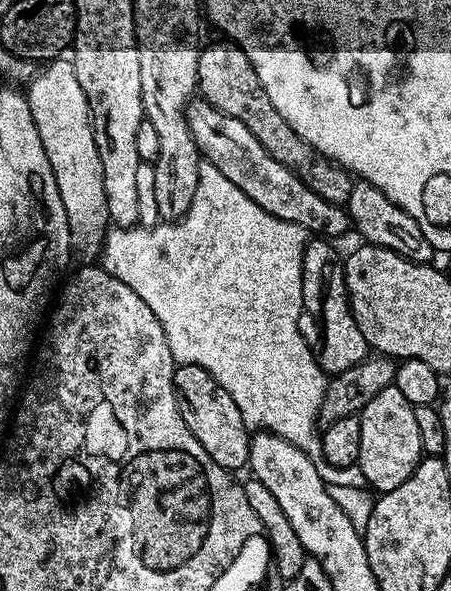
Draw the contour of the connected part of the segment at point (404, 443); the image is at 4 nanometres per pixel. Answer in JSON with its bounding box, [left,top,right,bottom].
[357,385,425,493]

